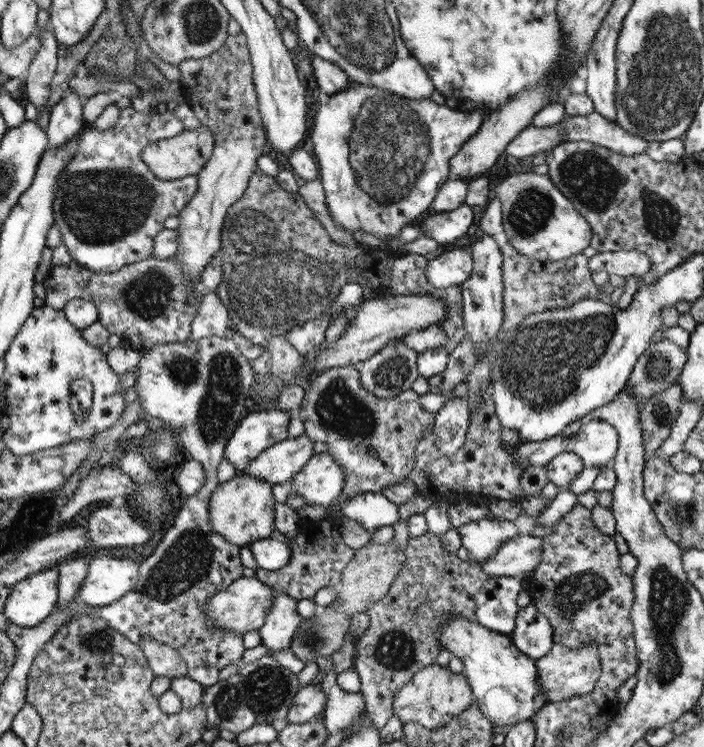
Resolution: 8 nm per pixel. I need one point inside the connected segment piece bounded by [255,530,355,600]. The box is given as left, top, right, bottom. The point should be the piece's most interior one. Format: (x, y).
(311, 567)

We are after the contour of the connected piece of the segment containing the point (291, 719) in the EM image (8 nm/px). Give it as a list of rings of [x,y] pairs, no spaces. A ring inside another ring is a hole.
[[[311,682],[305,687],[300,686],[299,691],[294,695],[294,703],[288,710],[288,715],[283,725],[304,724],[316,719],[316,715],[325,709],[326,692],[317,686],[317,682]]]

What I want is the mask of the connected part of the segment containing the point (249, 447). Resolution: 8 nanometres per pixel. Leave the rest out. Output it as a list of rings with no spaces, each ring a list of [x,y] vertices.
[[[275,408],[245,414],[228,438],[223,458],[236,467],[236,472],[242,472],[263,450],[270,448],[271,444],[287,439],[292,412]]]

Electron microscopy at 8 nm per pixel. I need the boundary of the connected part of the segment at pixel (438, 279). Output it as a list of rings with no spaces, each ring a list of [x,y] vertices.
[[[455,248],[428,261],[424,275],[430,285],[444,289],[450,286],[460,287],[470,277],[472,270],[473,259],[470,252]]]

